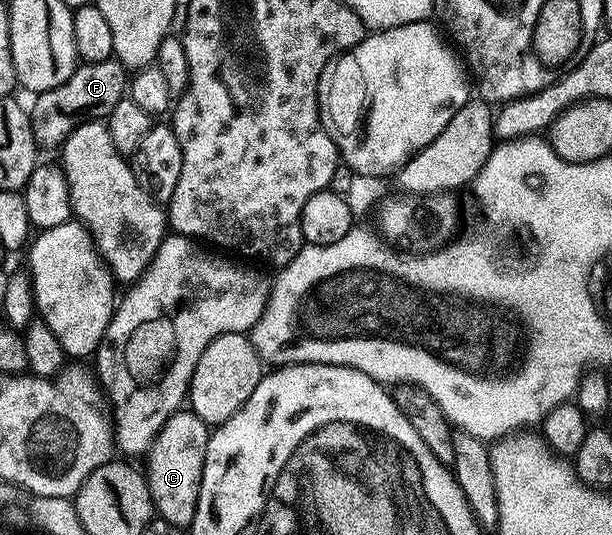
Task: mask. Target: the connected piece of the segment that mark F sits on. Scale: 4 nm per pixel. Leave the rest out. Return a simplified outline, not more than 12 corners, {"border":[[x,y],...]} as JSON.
{"border":[[113,57],[81,62],[30,103],[41,148],[107,120],[130,75]]}

